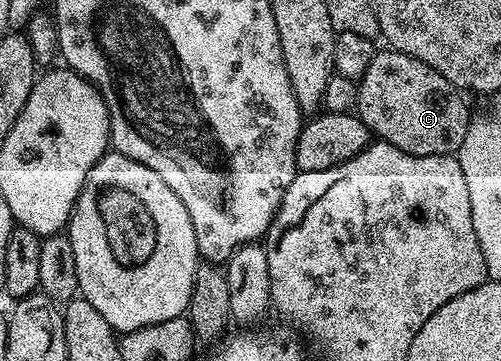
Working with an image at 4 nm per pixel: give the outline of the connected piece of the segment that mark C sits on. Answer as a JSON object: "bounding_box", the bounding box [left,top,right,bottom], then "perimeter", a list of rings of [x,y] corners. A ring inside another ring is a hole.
{"bounding_box":[357,49,472,156],"perimeter":[[[383,49],[375,53],[368,72],[357,79],[358,118],[381,141],[412,156],[457,155],[472,117],[460,90],[428,64],[404,52]]]}

